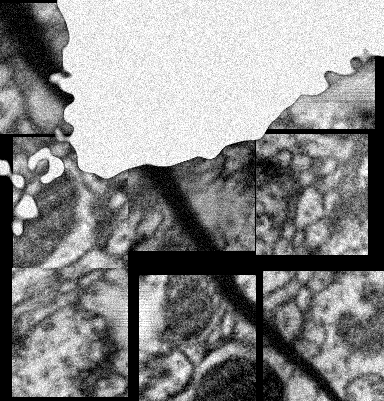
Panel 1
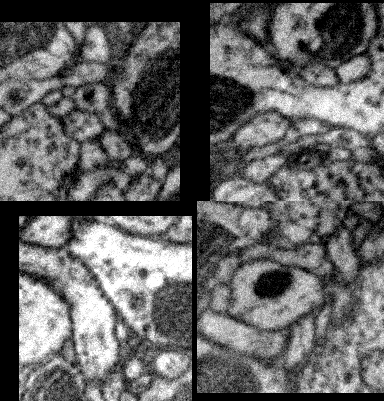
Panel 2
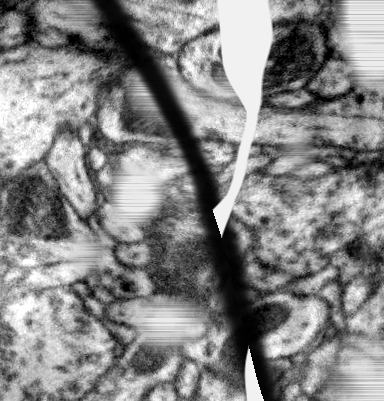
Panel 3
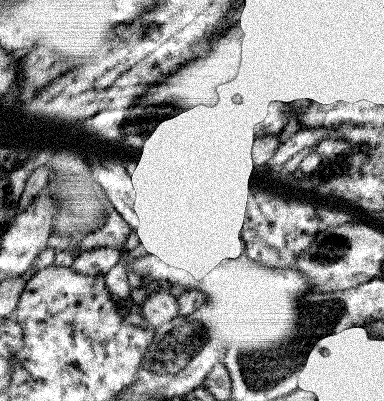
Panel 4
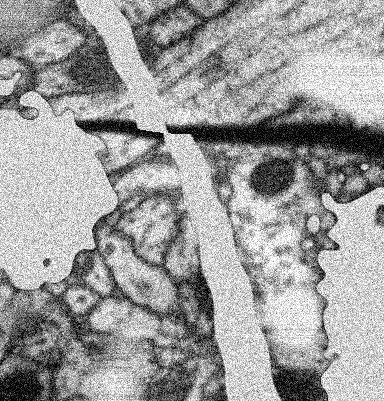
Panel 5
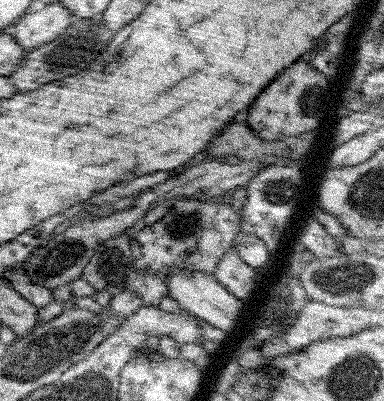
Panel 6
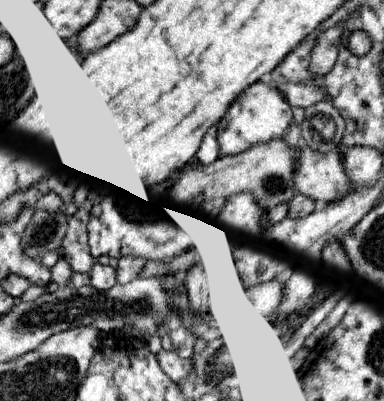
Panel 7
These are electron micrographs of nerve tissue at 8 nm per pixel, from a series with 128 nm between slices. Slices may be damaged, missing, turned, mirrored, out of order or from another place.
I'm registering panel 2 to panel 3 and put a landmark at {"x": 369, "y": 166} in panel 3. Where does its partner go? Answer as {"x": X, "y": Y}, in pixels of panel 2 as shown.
{"x": 383, "y": 156}

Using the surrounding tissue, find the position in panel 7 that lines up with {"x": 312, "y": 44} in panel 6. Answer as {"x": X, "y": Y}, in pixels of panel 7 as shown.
{"x": 289, "y": 53}

